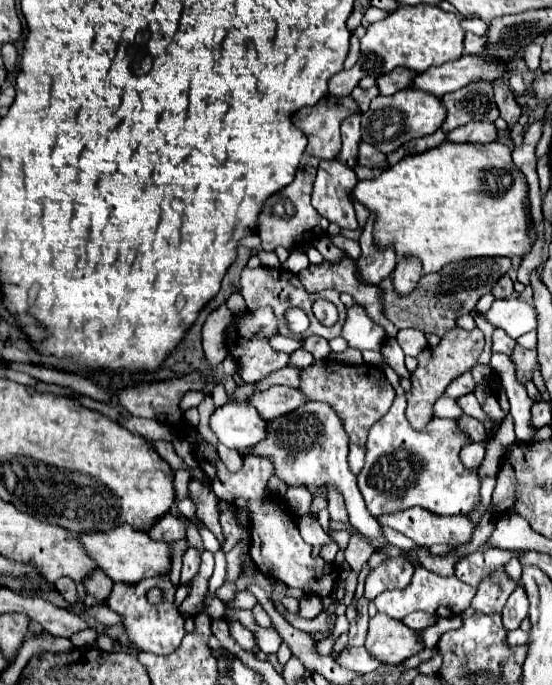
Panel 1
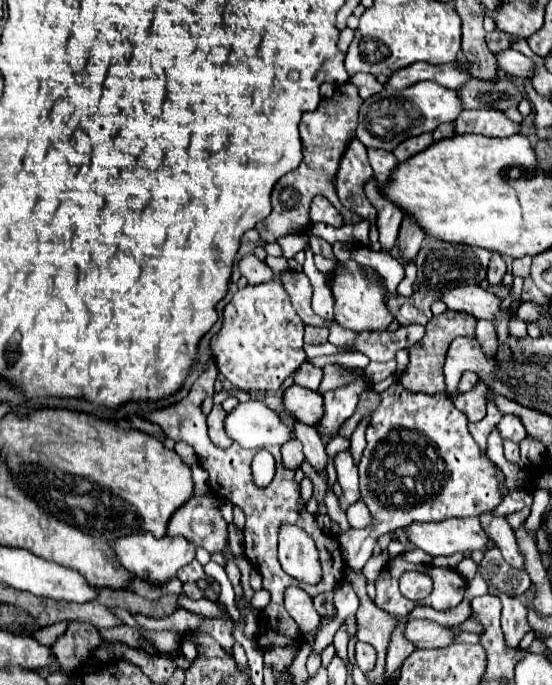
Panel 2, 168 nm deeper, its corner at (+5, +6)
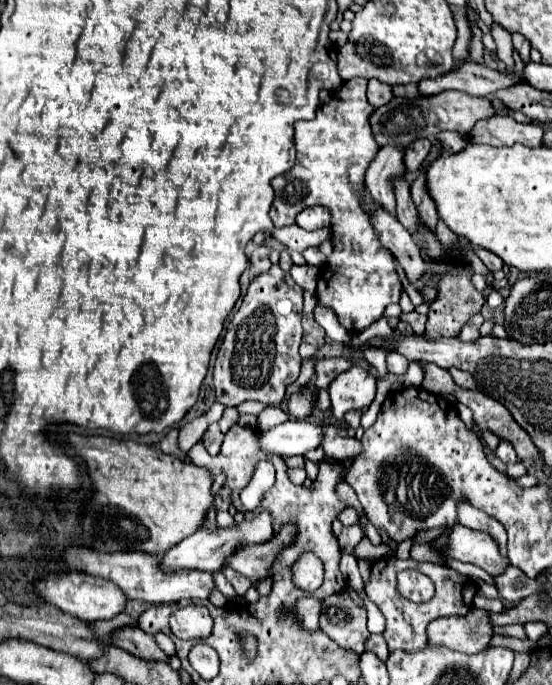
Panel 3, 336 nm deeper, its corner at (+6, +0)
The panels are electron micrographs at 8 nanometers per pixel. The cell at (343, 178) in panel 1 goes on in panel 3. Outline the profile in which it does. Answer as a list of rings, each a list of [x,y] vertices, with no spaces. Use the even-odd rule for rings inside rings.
[[[313,206],[313,209],[309,209],[309,217],[307,217],[307,209],[303,209],[297,217],[295,217],[295,223],[305,229],[305,231],[315,231],[315,229],[321,229],[321,227],[329,227],[331,223],[331,217],[327,217],[327,208],[322,206]]]

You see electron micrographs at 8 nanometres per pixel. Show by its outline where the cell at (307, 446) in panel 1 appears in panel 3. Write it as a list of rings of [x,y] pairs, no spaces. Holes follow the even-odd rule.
[[[359,365],[341,373],[327,389],[331,397],[333,417],[341,423],[347,411],[367,409],[375,399],[375,389],[377,389],[377,379]]]

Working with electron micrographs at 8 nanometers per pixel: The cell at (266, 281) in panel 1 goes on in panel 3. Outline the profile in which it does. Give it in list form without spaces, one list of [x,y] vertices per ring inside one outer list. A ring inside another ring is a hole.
[[[257,247],[253,253],[251,253],[251,267],[253,267],[253,271],[259,275],[259,273],[263,273],[263,271],[267,271],[269,269],[269,249],[267,247]]]

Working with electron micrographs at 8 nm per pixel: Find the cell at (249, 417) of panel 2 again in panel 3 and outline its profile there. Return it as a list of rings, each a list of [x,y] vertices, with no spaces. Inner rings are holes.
[[[285,421],[273,429],[259,431],[259,443],[265,451],[277,455],[305,455],[321,447],[323,425],[309,421]]]

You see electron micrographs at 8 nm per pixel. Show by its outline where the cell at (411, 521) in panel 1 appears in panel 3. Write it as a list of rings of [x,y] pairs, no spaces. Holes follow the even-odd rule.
[[[455,525],[447,545],[449,545],[449,557],[477,565],[491,577],[501,575],[509,567],[509,559],[507,557],[503,559],[497,541],[487,533]]]

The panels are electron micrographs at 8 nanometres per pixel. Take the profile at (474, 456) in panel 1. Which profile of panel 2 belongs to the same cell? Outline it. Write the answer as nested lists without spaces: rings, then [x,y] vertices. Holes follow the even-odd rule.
[[[478,379],[478,385],[472,391],[456,395],[454,405],[466,413],[469,422],[476,423],[486,416],[486,393],[488,393],[488,387],[484,385],[482,379]]]

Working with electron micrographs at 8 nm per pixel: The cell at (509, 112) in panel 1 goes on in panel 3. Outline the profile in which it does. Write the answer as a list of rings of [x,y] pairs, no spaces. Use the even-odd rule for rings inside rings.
[[[475,11],[469,13],[469,19],[471,19],[471,27],[473,27],[473,31],[475,31],[475,43],[471,43],[471,59],[473,59],[475,63],[479,63],[479,61],[483,59],[483,55],[485,55],[485,47],[483,47],[483,43],[481,43],[481,31],[479,31],[479,27],[473,25]]]

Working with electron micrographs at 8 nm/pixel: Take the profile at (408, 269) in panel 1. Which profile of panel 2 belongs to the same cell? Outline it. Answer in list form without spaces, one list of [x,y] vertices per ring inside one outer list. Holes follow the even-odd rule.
[[[404,217],[400,235],[398,235],[398,249],[400,249],[400,257],[404,263],[410,263],[418,255],[422,241],[424,241],[424,233],[420,233],[420,229],[416,229],[416,225],[412,225],[412,221]]]

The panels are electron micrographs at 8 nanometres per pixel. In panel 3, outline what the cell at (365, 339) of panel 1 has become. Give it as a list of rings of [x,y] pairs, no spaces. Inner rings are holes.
[[[349,79],[333,93],[329,103],[317,107],[317,117],[313,121],[295,123],[297,161],[287,173],[271,181],[275,201],[269,211],[275,227],[295,224],[295,217],[307,207],[323,205],[331,211],[334,250],[327,258],[325,271],[319,273],[315,297],[337,315],[347,331],[353,329],[353,335],[381,319],[385,307],[397,303],[403,291],[393,255],[381,245],[371,223],[371,211],[361,203],[365,171],[377,155],[377,141],[369,123],[375,107],[369,105],[365,89],[367,79]]]

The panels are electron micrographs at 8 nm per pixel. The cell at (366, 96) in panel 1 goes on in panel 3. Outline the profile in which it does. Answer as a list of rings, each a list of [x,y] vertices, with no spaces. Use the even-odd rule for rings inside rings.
[[[369,81],[369,87],[367,87],[367,99],[373,107],[381,107],[385,103],[389,103],[393,99],[393,89],[379,83],[379,81]]]

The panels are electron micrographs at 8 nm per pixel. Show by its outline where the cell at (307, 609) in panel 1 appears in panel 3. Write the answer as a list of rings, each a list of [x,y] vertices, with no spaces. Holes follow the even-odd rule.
[[[335,593],[323,599],[321,629],[339,647],[357,653],[365,651],[365,641],[369,639],[367,613],[365,607],[357,605],[347,593]]]

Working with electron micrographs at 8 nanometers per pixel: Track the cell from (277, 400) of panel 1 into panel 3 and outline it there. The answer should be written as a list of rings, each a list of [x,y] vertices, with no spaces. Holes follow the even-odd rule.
[[[323,425],[323,433],[327,435],[327,439],[323,441],[323,449],[329,459],[337,463],[347,463],[347,461],[355,461],[363,453],[361,441],[349,437],[345,427]]]

